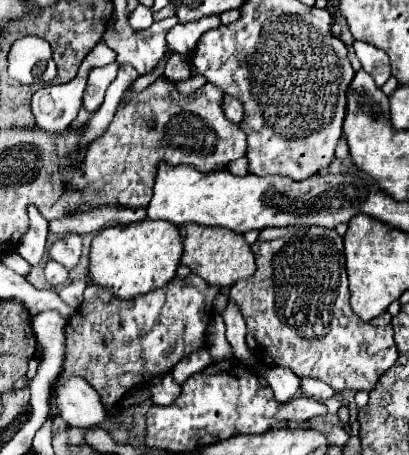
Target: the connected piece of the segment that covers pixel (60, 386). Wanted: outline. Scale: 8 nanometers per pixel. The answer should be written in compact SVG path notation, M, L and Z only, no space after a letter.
M58 376L56 404L64 422L76 428L92 428L104 422L108 416L96 390L92 390L92 386L78 376L72 376L64 382Z

